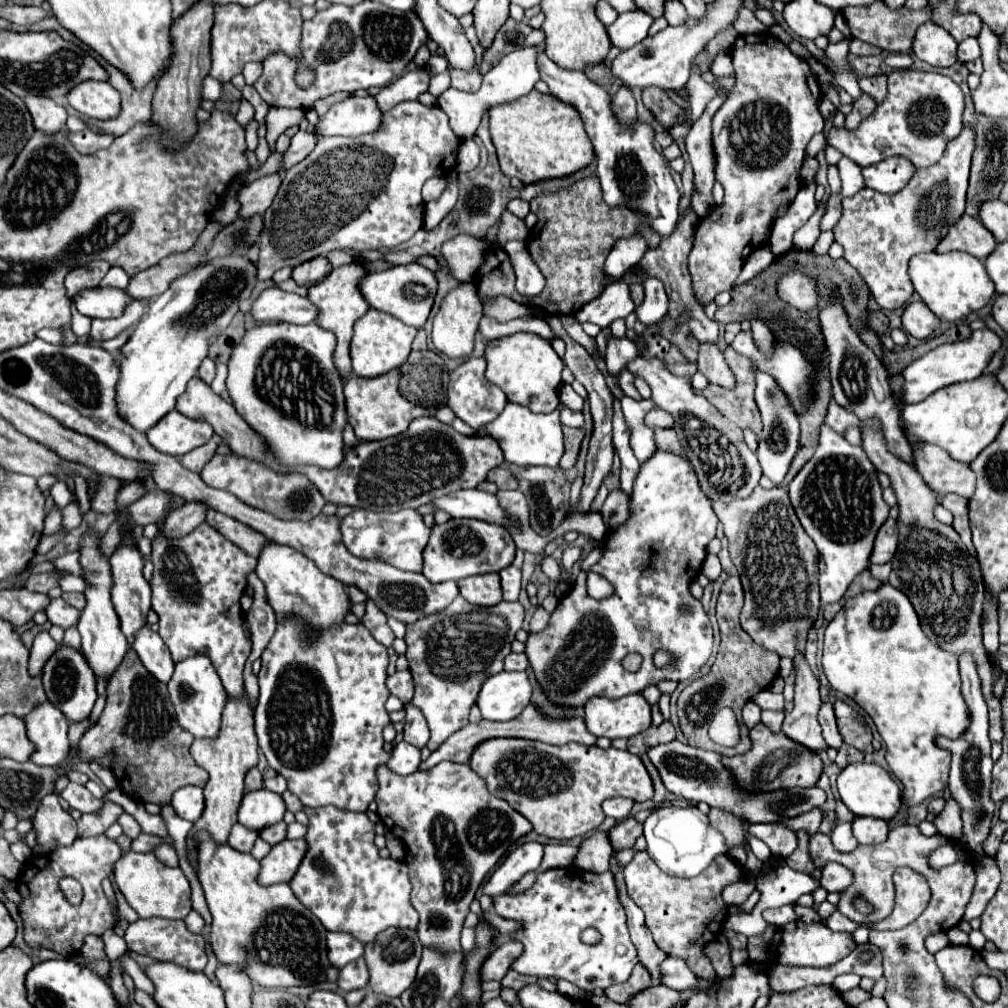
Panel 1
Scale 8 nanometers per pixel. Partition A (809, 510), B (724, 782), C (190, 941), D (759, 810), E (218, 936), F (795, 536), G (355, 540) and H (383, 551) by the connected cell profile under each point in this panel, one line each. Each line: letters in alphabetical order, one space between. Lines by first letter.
A
B D
C
E
F
G H

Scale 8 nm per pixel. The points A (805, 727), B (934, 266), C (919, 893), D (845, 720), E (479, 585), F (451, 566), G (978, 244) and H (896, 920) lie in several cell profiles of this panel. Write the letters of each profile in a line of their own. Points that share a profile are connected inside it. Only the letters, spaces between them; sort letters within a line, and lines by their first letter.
A
B
C H
D
E
F
G

